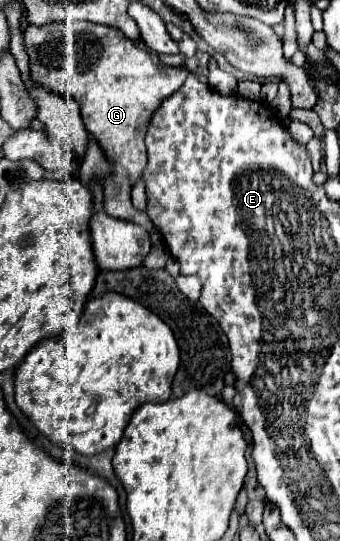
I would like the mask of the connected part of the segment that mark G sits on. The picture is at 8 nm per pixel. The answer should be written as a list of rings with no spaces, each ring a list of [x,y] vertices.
[[[68,21],[68,25],[54,23],[54,27],[30,25],[24,31],[24,43],[30,55],[30,73],[34,81],[38,81],[42,87],[50,91],[58,91],[60,95],[80,105],[80,115],[88,133],[92,133],[92,137],[102,145],[106,157],[114,165],[114,173],[104,181],[106,213],[126,221],[130,221],[128,215],[138,217],[138,211],[130,207],[130,191],[142,179],[146,167],[144,135],[148,131],[148,119],[152,119],[152,111],[156,111],[156,107],[160,107],[160,103],[168,99],[168,95],[176,93],[180,85],[184,85],[184,79],[188,79],[188,75],[192,73],[186,71],[184,67],[162,65],[158,53],[154,53],[148,45],[144,45],[144,41],[128,39],[122,35],[122,31],[116,31],[106,25],[96,25],[90,21]]]

